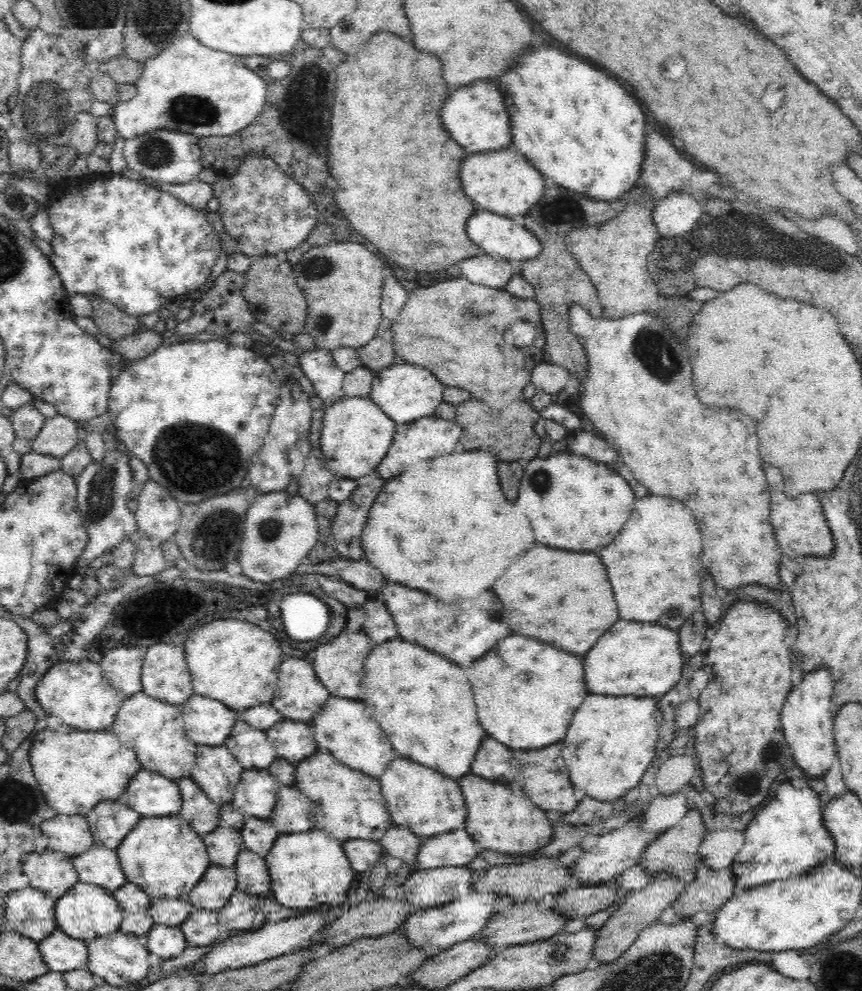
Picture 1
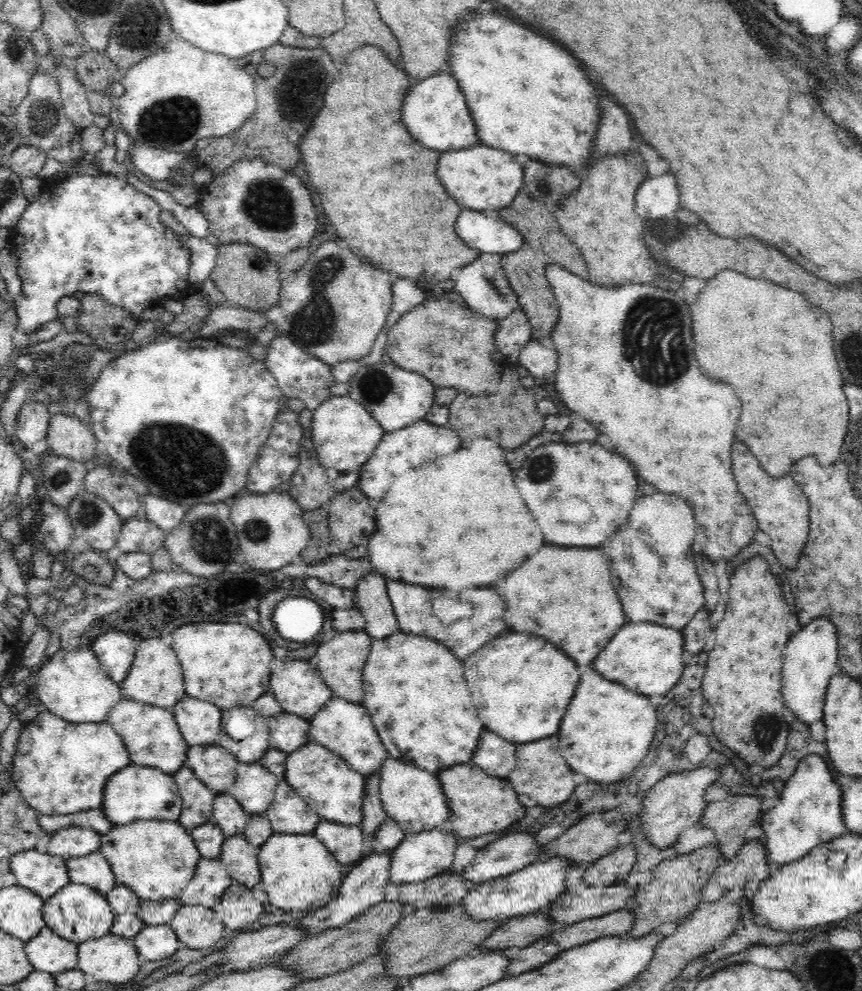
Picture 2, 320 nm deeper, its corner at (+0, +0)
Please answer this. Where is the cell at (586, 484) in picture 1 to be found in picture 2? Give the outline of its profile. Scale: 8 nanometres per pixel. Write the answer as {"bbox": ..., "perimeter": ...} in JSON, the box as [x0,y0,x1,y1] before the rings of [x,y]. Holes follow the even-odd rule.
{"bbox":[514,440,638,546],"perimeter":[[[586,440],[574,444],[551,441],[540,445],[532,450],[524,466],[516,470],[514,480],[526,506],[538,520],[546,542],[560,546],[600,546],[608,536],[612,536],[618,530],[620,524],[628,520],[628,514],[638,496],[636,494],[638,480],[636,472],[632,470],[632,464],[624,456]]]}

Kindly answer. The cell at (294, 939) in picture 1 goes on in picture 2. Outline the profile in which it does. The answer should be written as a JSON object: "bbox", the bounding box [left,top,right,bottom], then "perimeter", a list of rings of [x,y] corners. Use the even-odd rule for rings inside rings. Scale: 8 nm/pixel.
{"bbox":[298,852,391,936],"perimeter":[[[373,852],[369,856],[362,857],[361,860],[353,866],[353,869],[344,878],[342,884],[338,887],[335,896],[328,900],[323,907],[318,907],[305,913],[300,920],[298,927],[304,927],[309,936],[320,934],[329,928],[343,927],[352,919],[362,914],[367,908],[378,904],[384,900],[384,887],[389,881],[391,874],[391,857],[389,853],[378,854]]]}

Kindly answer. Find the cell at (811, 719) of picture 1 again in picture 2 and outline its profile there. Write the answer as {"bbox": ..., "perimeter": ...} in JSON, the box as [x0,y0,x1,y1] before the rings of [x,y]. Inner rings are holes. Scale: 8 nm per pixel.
{"bbox":[782,618,839,726],"perimeter":[[[828,618],[812,620],[808,626],[802,626],[792,640],[788,640],[784,652],[784,680],[782,696],[786,706],[792,710],[791,717],[798,717],[802,723],[810,726],[816,720],[823,720],[823,706],[826,689],[831,676],[838,672],[839,648],[836,626]]]}

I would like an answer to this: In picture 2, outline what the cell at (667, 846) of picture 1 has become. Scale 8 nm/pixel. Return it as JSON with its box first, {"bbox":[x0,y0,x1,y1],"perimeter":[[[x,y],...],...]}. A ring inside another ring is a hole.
{"bbox":[700,796,763,859],"perimeter":[[[728,796],[719,802],[707,803],[700,823],[714,830],[714,838],[722,859],[734,858],[744,844],[744,834],[758,824],[763,799],[758,796]]]}

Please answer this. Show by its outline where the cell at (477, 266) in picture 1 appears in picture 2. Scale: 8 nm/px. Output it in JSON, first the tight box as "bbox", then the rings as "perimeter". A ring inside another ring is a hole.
{"bbox":[456,252,519,322],"perimeter":[[[480,252],[478,259],[458,272],[456,290],[464,298],[464,304],[488,320],[500,322],[513,314],[519,306],[516,291],[510,285],[502,267],[502,255]]]}

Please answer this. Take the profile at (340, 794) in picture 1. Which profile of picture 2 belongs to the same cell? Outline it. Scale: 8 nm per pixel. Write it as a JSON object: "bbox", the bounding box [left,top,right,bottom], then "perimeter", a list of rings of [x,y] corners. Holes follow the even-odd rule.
{"bbox":[284,740,365,825],"perimeter":[[[310,740],[298,751],[287,754],[284,779],[312,811],[322,819],[343,825],[359,825],[362,822],[365,776],[350,766],[328,748]]]}

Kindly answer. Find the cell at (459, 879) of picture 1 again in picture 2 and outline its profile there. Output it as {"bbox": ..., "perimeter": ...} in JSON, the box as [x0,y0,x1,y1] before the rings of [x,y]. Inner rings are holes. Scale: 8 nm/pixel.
{"bbox":[460,832,544,886],"perimeter":[[[515,832],[483,846],[474,861],[463,869],[460,876],[471,886],[486,879],[506,877],[540,860],[544,846],[540,846],[534,833]]]}

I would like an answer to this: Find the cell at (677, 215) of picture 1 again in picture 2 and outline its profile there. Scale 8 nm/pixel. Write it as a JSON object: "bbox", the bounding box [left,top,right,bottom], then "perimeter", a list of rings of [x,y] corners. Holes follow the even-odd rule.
{"bbox":[635,174,679,220],"perimeter":[[[649,174],[636,191],[635,211],[645,220],[672,217],[679,202],[679,188],[672,174]]]}

